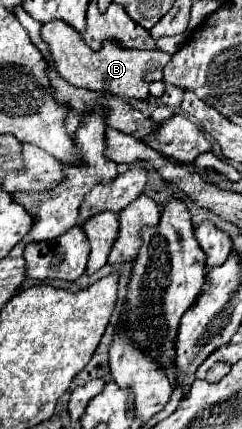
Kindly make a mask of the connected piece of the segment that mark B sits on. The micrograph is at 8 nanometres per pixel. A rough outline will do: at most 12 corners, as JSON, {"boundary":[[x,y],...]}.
{"boundary":[[43,25],[57,73],[75,87],[145,101],[171,55]]}

